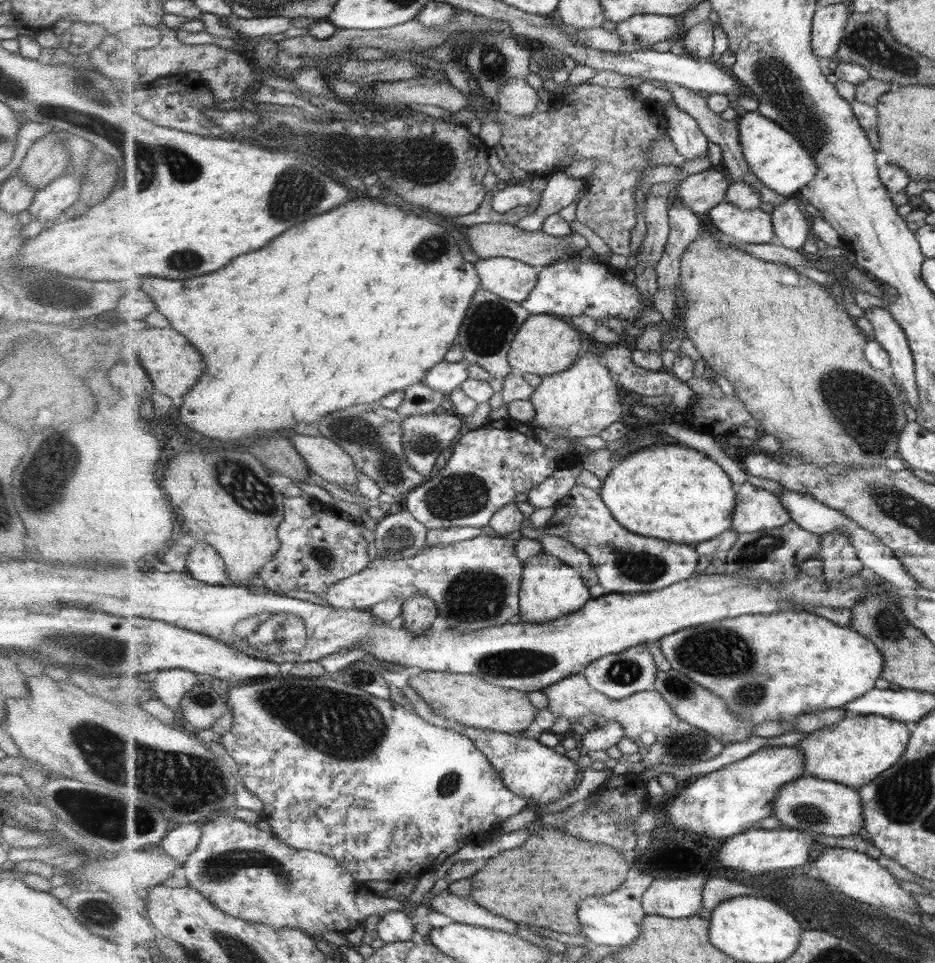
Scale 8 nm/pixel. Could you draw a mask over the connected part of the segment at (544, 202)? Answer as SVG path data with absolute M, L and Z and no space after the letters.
M561 170L552 174L542 192L541 204L535 213L529 214L525 218L517 220L515 226L529 232L543 231L545 218L557 214L559 210L567 208L569 204L577 202L577 193L585 189L587 180L573 178L565 171Z

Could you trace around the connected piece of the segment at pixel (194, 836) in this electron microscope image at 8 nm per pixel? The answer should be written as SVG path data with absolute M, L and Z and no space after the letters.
M193 823L182 824L169 831L161 845L165 853L183 863L197 850L201 839L201 827Z

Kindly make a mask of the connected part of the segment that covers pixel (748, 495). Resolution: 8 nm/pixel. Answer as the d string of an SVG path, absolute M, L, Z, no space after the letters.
M750 483L740 484L733 530L743 535L791 523L791 513L778 494Z

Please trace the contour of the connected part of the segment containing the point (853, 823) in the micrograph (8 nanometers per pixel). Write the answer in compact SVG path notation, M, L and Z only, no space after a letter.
M811 774L781 787L773 803L773 816L783 826L827 836L851 836L865 828L863 798L859 789L835 781L821 780Z

